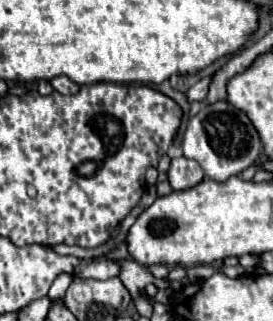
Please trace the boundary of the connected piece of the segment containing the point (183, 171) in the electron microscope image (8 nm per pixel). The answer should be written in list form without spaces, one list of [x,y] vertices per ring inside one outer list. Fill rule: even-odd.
[[[181,156],[171,160],[167,176],[173,190],[187,190],[189,186],[195,186],[197,182],[203,180],[203,170],[197,162]]]

